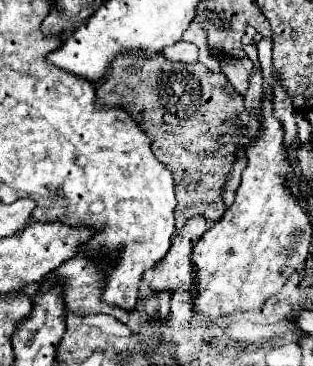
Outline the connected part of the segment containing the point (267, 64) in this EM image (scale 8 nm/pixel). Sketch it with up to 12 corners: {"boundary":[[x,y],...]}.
{"boundary":[[261,38],[257,44],[261,72],[273,86],[271,42]]}

